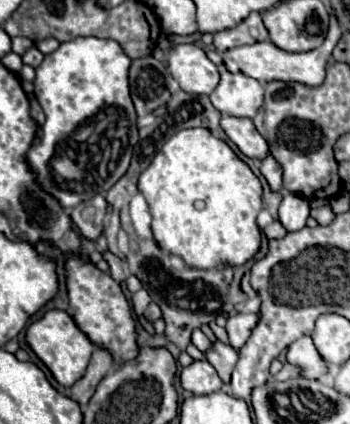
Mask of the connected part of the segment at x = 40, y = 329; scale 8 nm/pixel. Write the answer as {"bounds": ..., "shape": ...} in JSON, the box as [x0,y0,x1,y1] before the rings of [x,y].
{"bounds":[26,309,94,387],"shape":[[[50,309],[44,313],[44,317],[40,317],[38,321],[34,321],[28,329],[26,329],[26,343],[30,345],[30,349],[36,353],[36,357],[50,369],[50,373],[54,375],[54,379],[64,385],[70,387],[74,385],[74,381],[78,381],[78,377],[82,377],[82,373],[88,367],[90,355],[94,351],[94,345],[88,341],[88,337],[74,325],[72,317],[66,311],[58,311],[58,309]]]}

